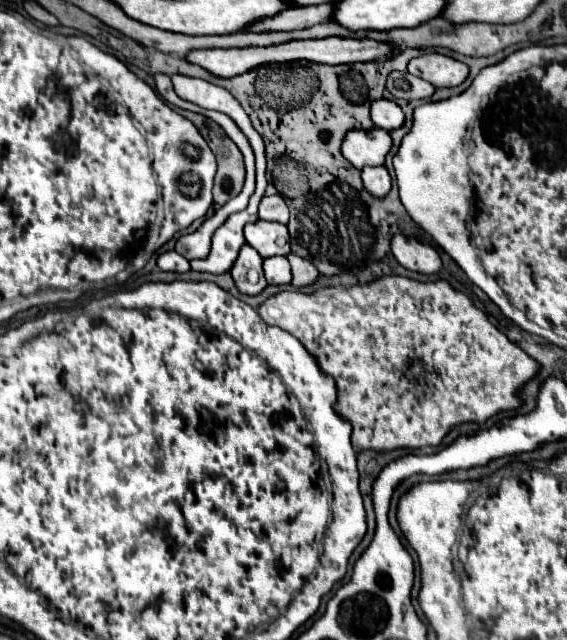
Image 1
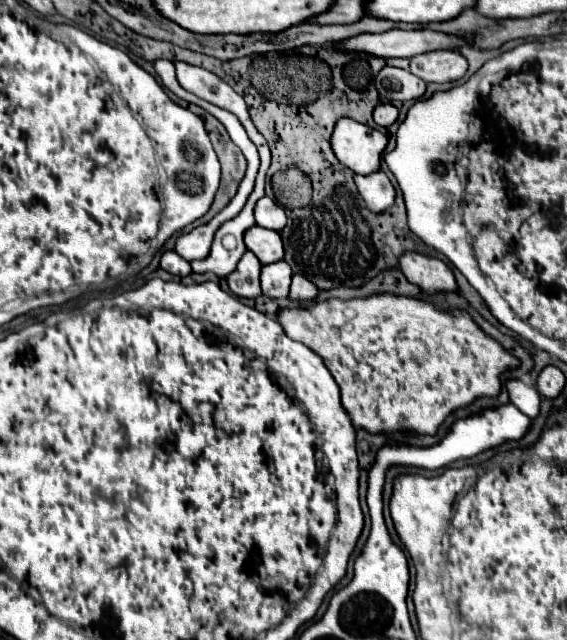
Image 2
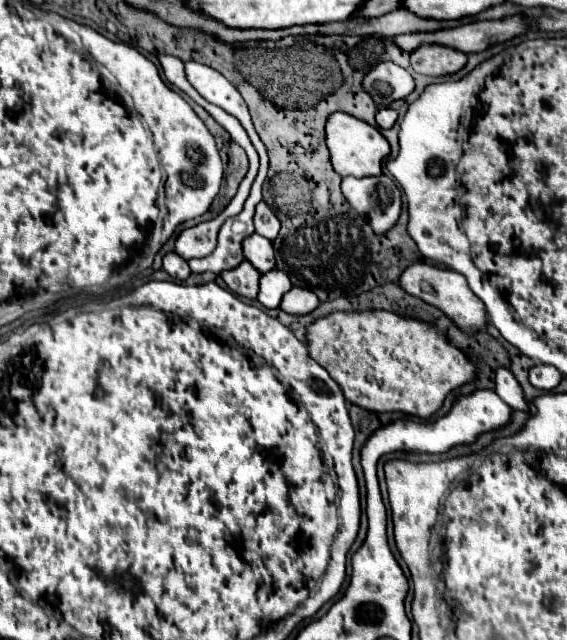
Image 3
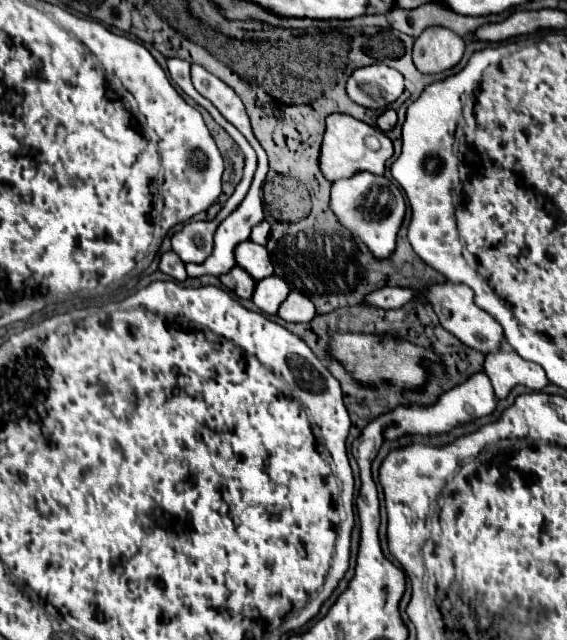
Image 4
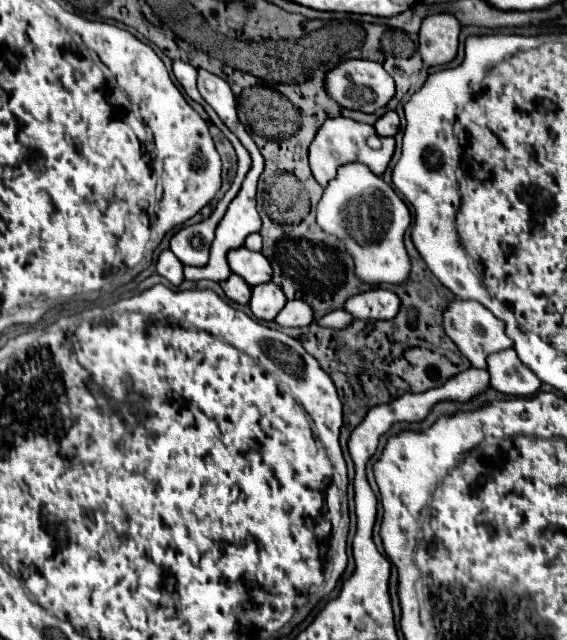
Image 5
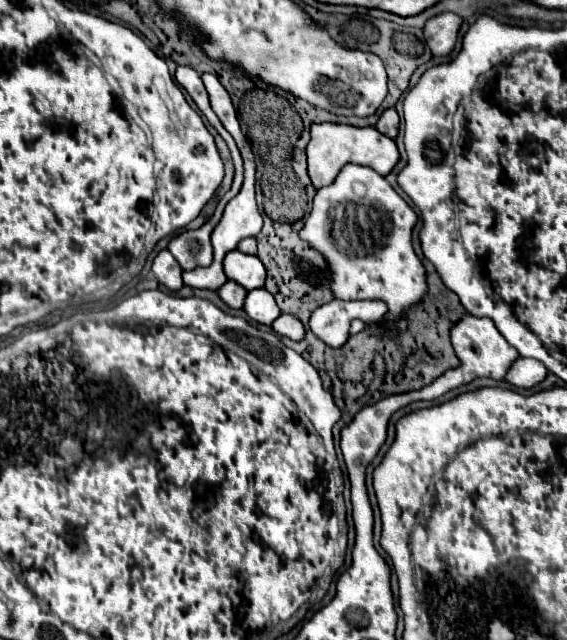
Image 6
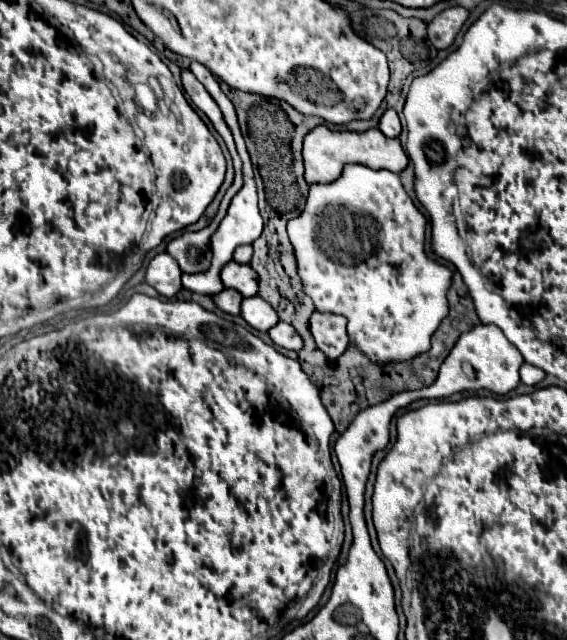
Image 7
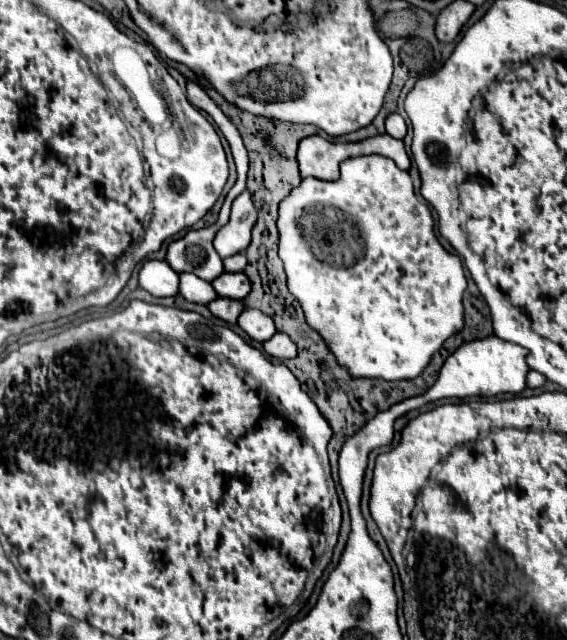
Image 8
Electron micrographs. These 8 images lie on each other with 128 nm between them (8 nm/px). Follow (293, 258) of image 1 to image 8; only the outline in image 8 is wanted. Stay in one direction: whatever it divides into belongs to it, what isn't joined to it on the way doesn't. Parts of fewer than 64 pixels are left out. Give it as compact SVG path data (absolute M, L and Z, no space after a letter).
M276 332L270 340L266 340L264 350L276 358L294 358L296 356L296 344L284 332Z

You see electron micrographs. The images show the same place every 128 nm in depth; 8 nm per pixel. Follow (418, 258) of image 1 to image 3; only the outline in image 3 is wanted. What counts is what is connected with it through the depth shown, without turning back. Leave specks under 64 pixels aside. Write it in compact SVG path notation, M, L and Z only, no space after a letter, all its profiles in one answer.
M416 262L412 266L408 266L402 276L400 276L400 284L402 288L406 288L406 292L410 292L412 296L418 296L422 300L426 300L428 304L440 308L442 312L446 312L446 316L450 316L466 334L472 334L476 330L486 328L488 322L488 314L486 314L486 306L474 296L474 292L468 288L466 278L454 270L444 270L426 262Z

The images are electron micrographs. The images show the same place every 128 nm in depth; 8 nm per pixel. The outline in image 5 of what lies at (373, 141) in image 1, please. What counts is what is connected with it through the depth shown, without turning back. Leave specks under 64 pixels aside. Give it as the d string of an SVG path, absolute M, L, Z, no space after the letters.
M328 118L322 128L318 130L312 146L310 146L310 168L320 186L326 186L334 176L336 170L348 162L362 162L372 168L376 176L382 176L392 154L394 154L394 138L382 138L382 148L372 150L366 146L366 138L374 134L374 128L368 124L354 122L350 118Z

